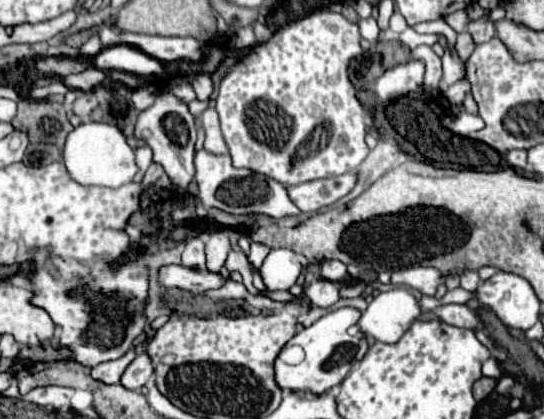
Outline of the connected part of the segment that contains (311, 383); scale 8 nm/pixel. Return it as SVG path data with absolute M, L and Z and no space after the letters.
M339 308L335 312L325 314L309 328L297 332L289 344L297 344L305 350L305 360L297 366L285 364L281 358L275 360L275 382L281 390L291 392L311 392L315 396L325 394L333 386L337 386L345 374L367 354L367 340L359 332L359 318L361 312L353 308Z

